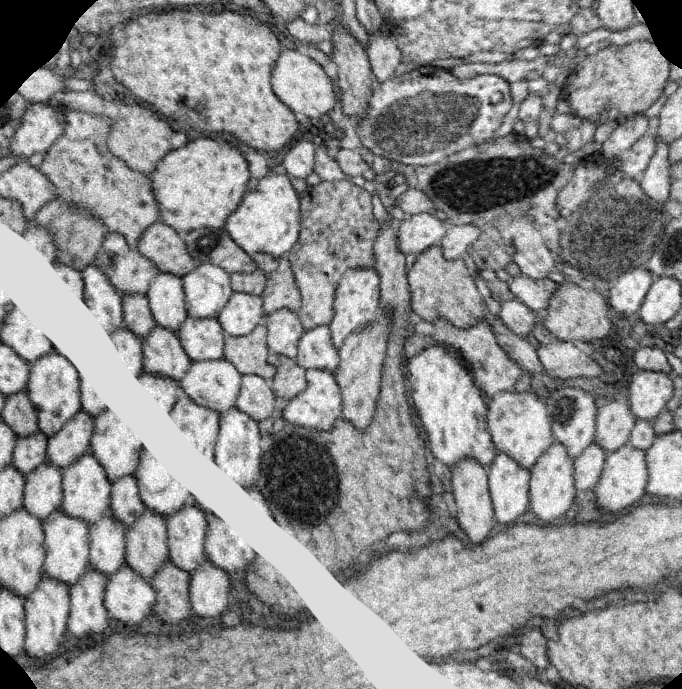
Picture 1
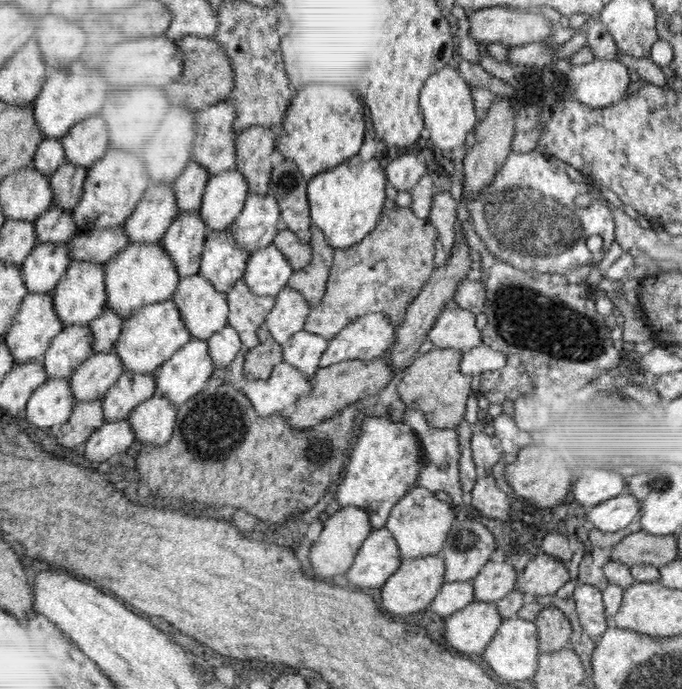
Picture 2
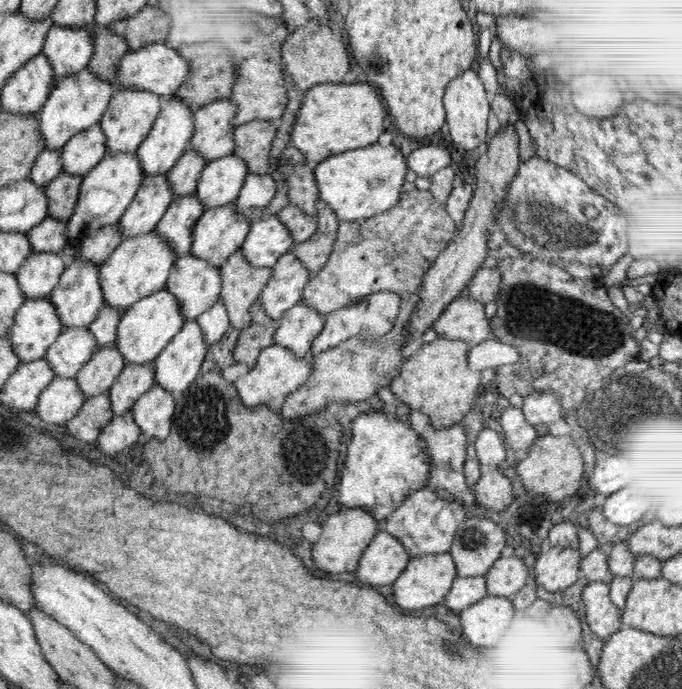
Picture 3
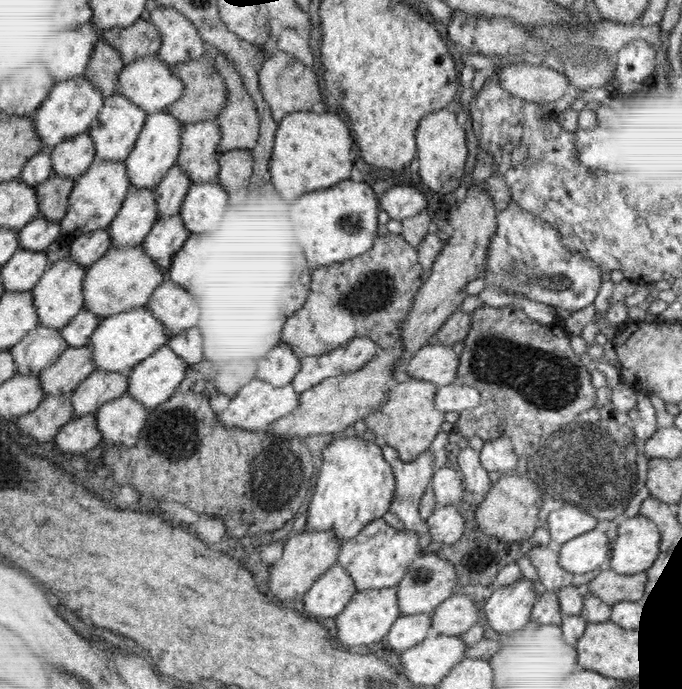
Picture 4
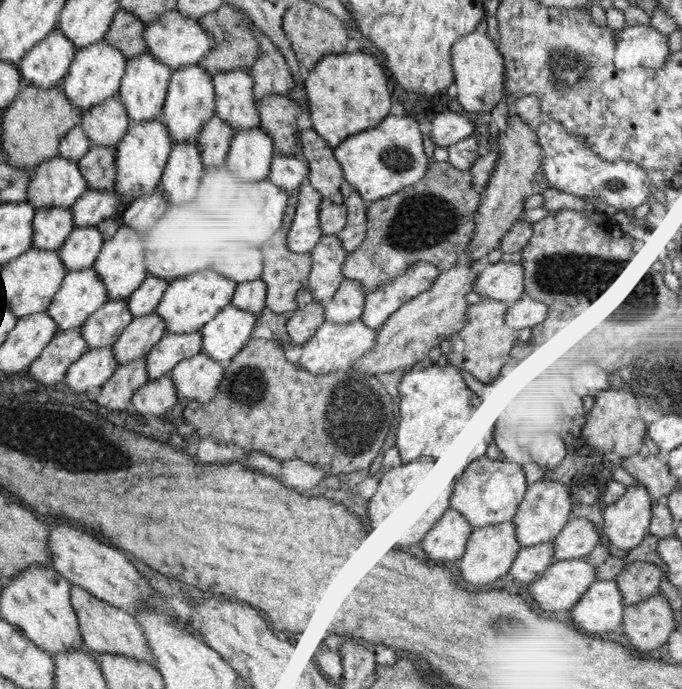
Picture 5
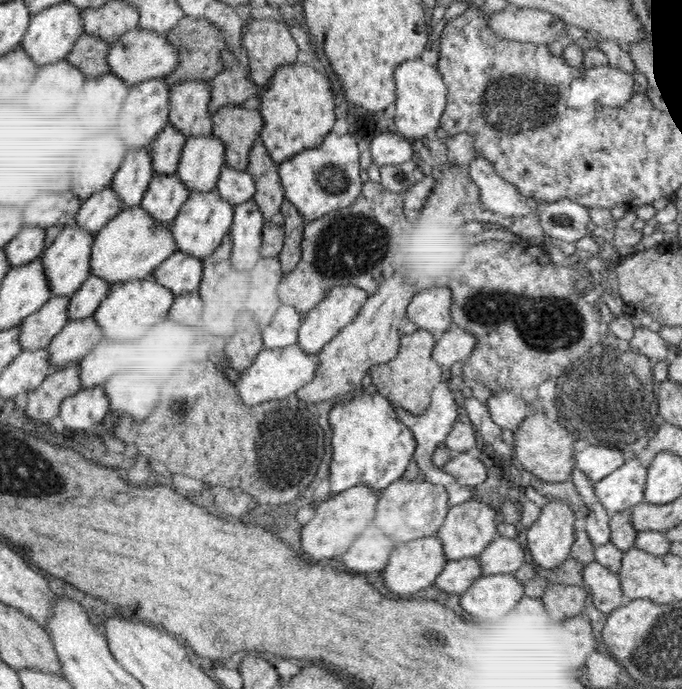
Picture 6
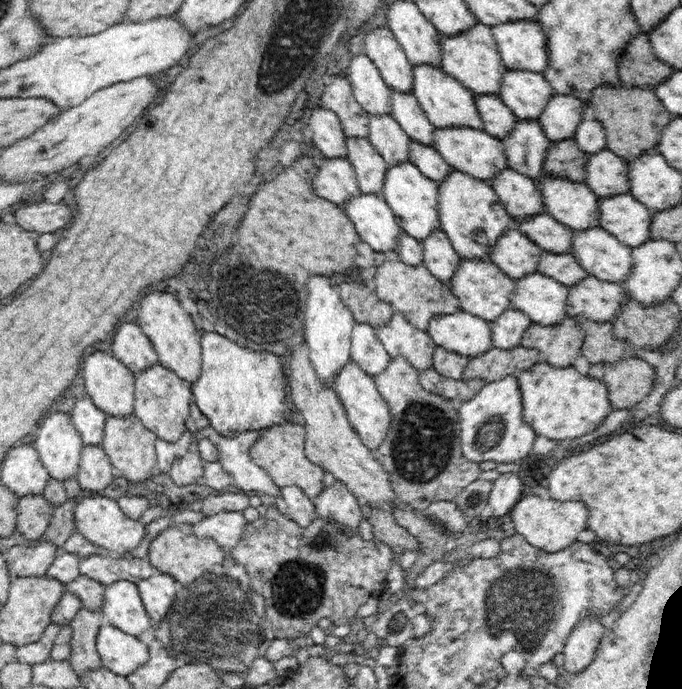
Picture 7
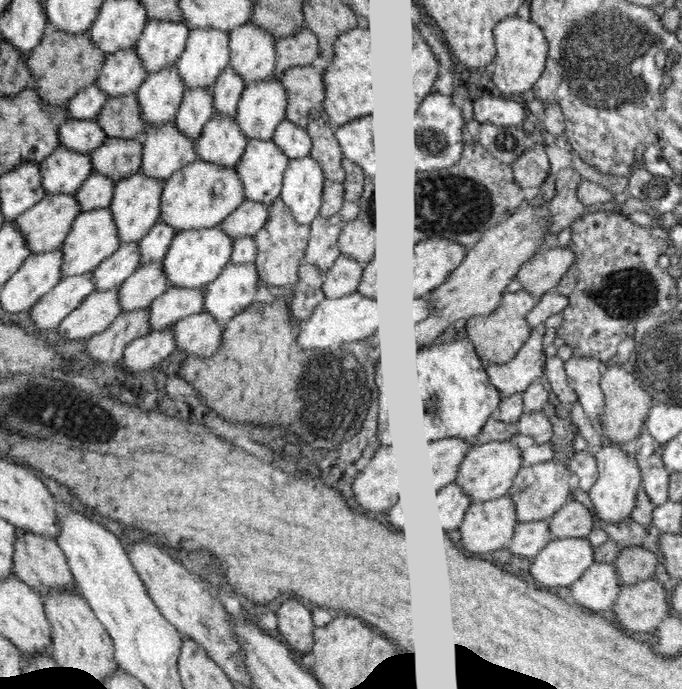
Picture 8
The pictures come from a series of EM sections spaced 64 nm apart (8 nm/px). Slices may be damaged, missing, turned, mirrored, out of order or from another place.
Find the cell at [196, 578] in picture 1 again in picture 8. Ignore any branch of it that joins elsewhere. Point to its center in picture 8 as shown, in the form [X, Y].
[153, 349]

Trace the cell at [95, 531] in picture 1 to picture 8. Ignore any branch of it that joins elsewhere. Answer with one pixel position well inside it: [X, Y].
[109, 275]

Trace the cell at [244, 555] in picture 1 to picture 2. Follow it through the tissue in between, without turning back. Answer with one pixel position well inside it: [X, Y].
[154, 420]

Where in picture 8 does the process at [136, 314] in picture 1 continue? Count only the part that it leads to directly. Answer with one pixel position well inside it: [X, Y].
[228, 87]

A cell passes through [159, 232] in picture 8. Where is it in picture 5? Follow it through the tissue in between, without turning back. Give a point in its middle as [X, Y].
[145, 301]

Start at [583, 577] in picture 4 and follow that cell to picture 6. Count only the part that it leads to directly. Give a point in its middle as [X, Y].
[567, 491]

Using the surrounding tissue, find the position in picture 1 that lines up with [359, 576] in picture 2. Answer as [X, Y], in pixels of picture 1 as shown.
[510, 505]

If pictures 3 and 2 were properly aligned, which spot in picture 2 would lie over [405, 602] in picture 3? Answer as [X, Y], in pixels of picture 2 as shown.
[399, 604]

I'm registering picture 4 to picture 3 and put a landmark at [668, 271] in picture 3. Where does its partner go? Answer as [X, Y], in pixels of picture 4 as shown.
[630, 321]

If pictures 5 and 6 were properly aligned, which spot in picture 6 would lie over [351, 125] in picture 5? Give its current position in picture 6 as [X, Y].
[293, 143]

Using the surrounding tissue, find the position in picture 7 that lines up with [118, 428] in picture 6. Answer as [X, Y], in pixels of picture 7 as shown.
[302, 153]

